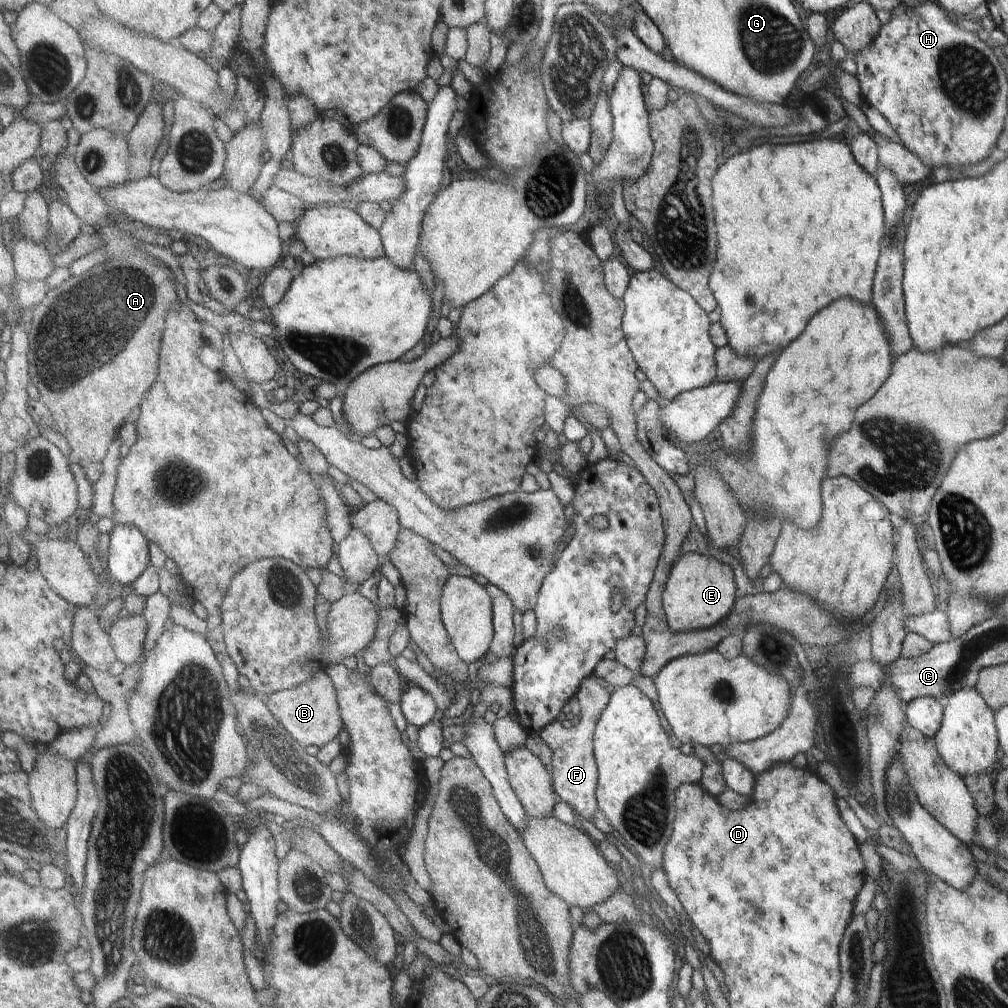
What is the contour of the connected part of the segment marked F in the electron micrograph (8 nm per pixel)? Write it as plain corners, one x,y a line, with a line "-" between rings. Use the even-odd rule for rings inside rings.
593,673
583,681
576,694
581,706
581,714
573,727
563,728
561,722
555,721
542,729
540,733
540,737
549,744
554,752
550,771
555,792
573,808
577,818
583,817
590,821
593,820
595,812
600,810
598,794
596,793
599,784
599,765
594,751
594,738
602,712
611,700
611,691
610,687
603,688
599,684
599,678

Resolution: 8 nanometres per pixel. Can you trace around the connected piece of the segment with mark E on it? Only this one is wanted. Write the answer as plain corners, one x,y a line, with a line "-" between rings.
691,552
676,558
662,594
662,603
671,630
681,633
708,629
723,621
736,601
733,600
733,575
731,567
719,563
711,556
704,557

